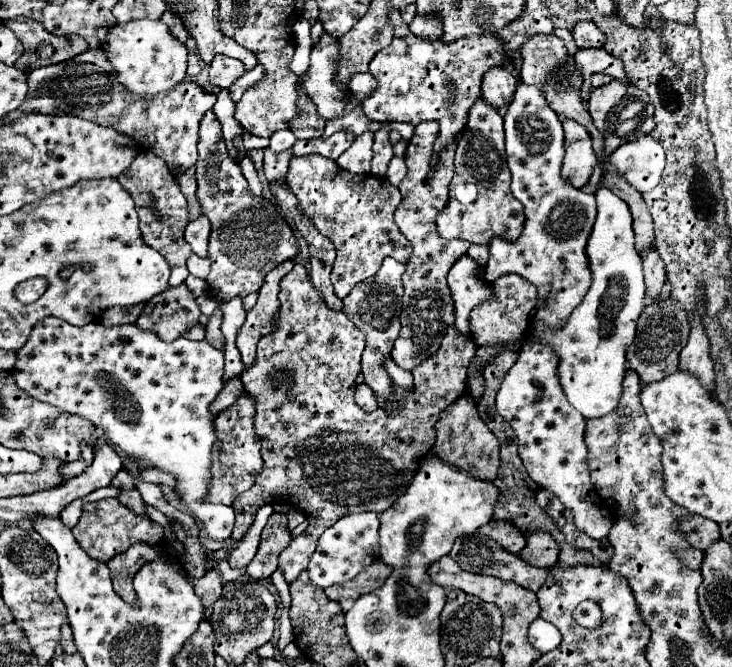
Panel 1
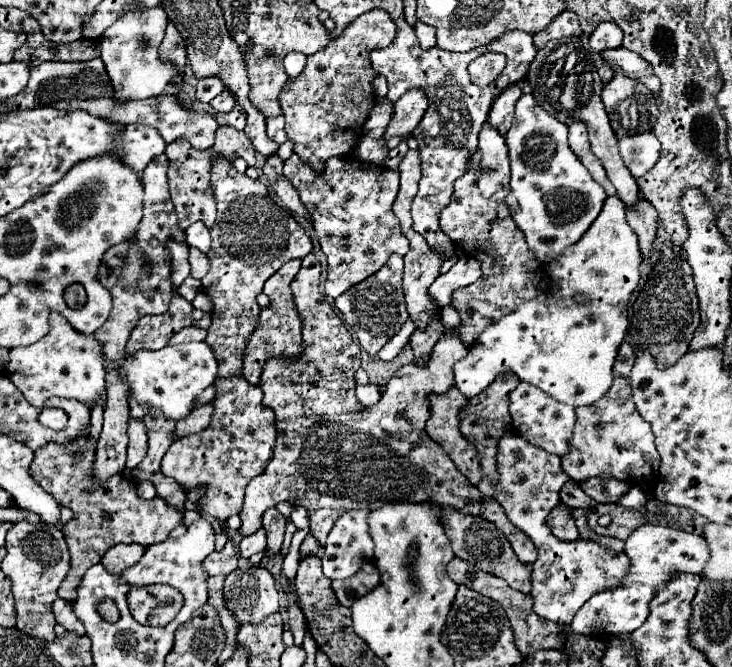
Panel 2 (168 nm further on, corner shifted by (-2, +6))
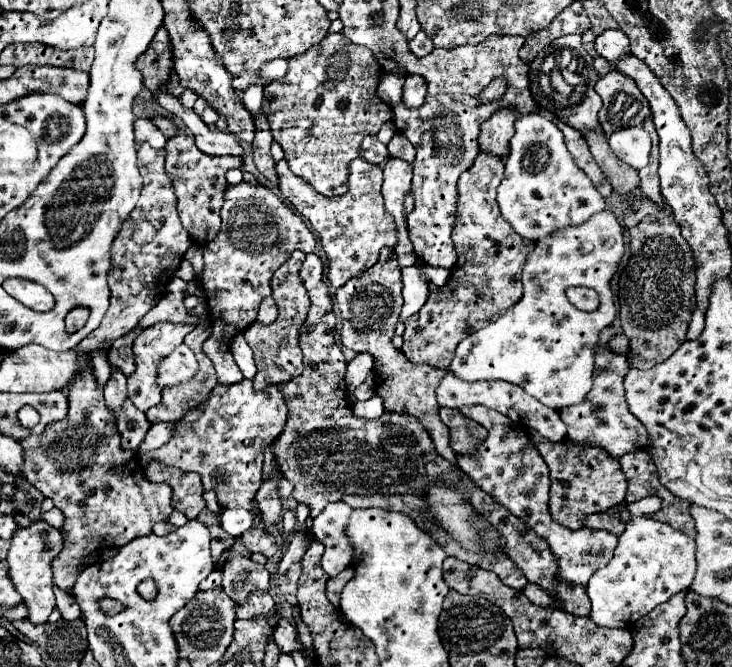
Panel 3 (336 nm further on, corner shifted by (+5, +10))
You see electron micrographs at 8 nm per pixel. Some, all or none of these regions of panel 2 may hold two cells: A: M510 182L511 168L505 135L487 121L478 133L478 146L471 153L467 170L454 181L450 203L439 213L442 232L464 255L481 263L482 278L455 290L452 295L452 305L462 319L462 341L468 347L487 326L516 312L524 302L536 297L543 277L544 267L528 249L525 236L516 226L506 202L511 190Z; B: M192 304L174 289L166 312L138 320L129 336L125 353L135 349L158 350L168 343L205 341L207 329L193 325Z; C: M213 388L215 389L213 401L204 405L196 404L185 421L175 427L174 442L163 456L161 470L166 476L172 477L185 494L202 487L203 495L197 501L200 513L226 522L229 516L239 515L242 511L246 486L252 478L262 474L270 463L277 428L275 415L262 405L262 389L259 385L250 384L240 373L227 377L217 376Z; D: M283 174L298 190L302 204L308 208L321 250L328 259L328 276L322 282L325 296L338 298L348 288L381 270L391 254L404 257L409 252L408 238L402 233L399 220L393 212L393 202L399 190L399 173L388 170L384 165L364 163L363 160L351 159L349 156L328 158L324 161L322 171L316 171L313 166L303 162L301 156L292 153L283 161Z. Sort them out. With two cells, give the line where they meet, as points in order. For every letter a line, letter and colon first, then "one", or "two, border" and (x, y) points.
A: one
B: two, border (192, 325), (182, 327), (169, 342)
C: two, border (213, 401), (213, 412), (207, 426), (196, 433), (174, 438)
D: one

